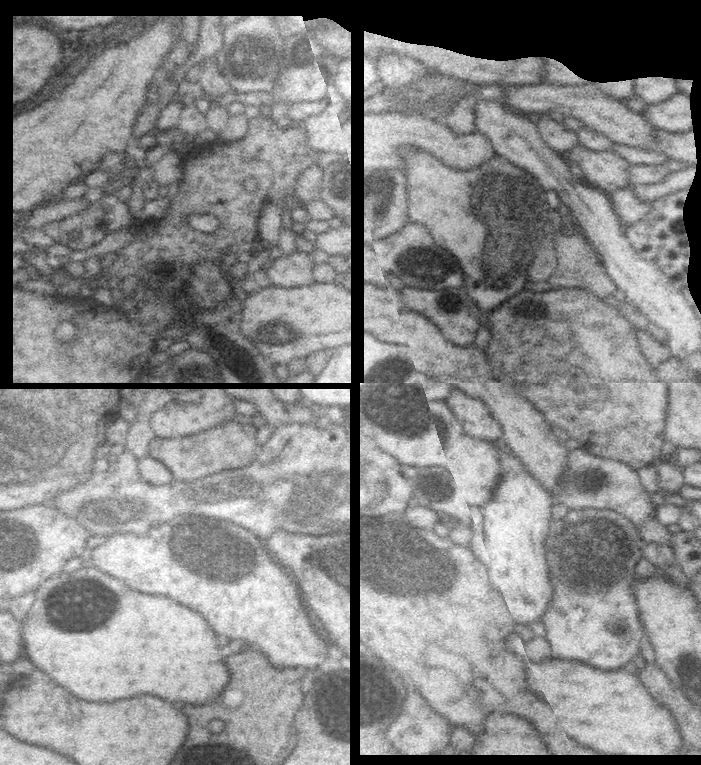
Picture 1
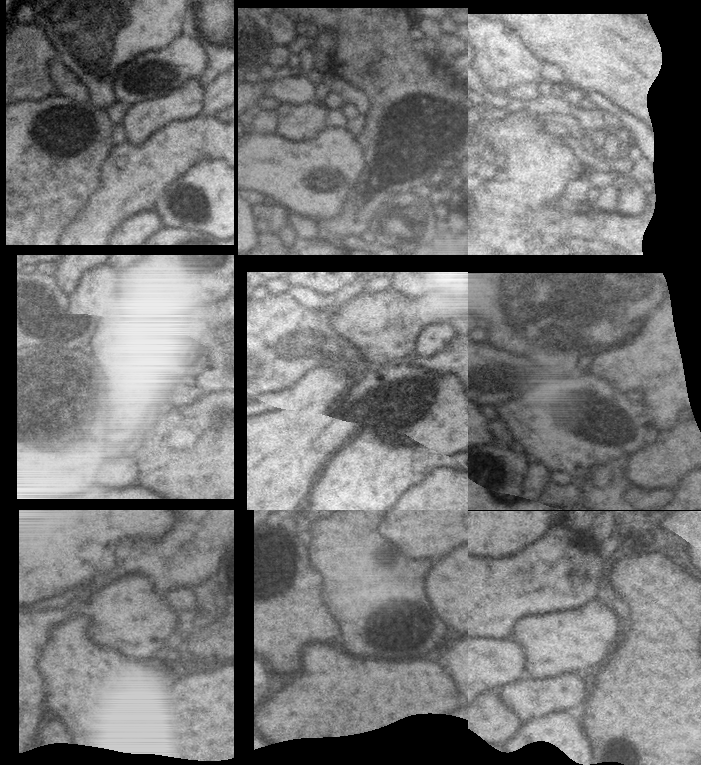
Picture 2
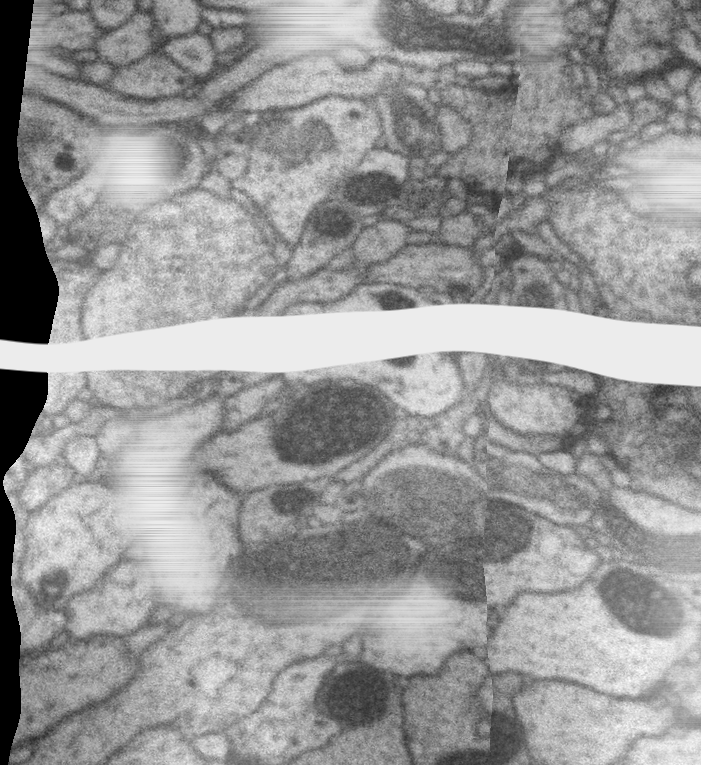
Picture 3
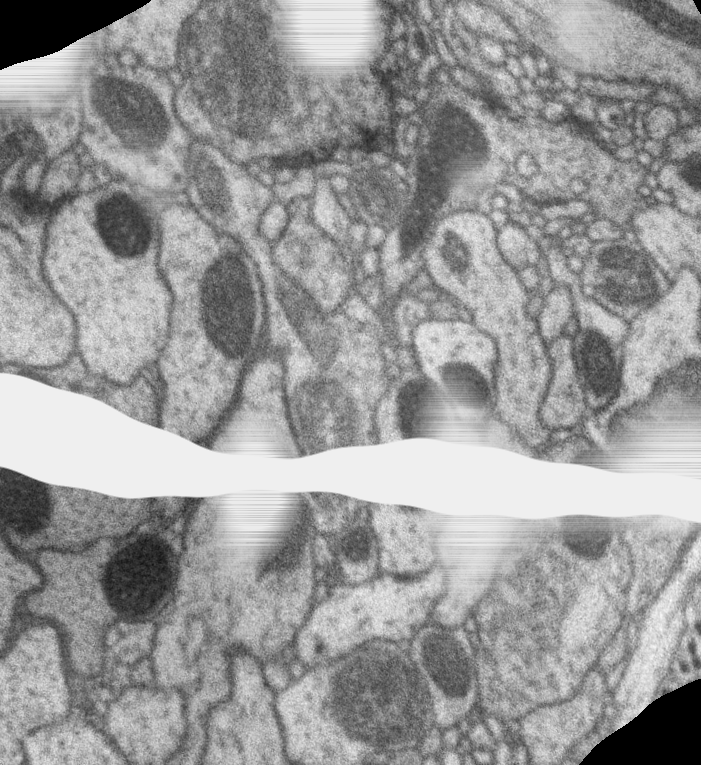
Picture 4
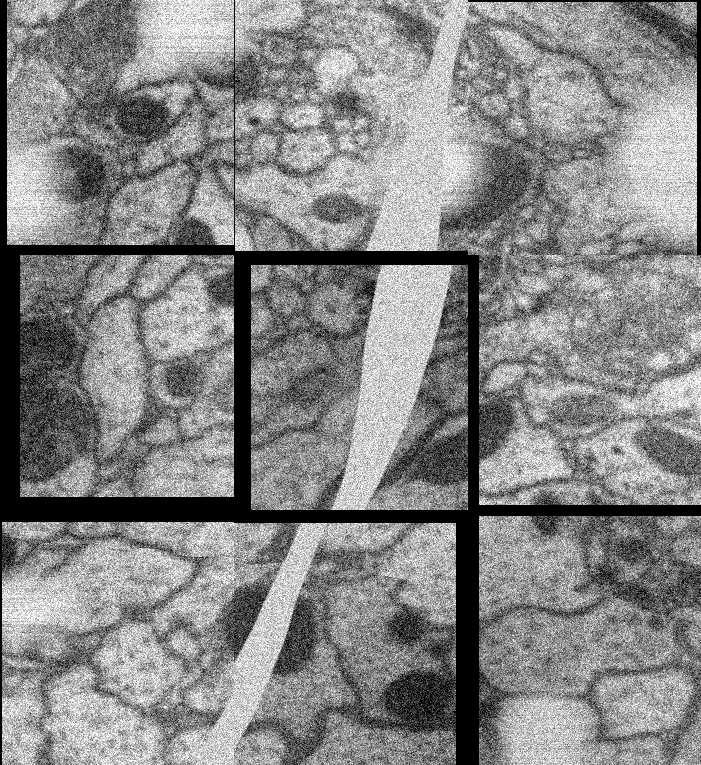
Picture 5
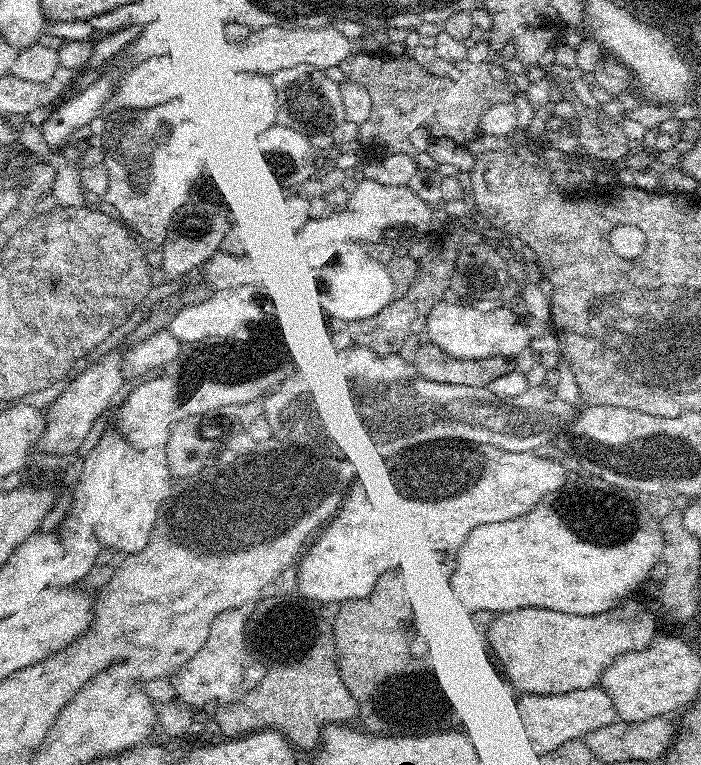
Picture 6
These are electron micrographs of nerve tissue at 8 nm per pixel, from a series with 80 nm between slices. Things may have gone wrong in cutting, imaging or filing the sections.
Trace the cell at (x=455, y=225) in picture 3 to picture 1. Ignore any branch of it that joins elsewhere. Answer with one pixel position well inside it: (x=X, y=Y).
(x=290, y=270)

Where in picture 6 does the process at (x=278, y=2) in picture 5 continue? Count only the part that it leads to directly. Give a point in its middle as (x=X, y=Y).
(x=156, y=81)

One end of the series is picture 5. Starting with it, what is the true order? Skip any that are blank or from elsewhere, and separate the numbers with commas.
5, 2, 4, 1, 6, 3

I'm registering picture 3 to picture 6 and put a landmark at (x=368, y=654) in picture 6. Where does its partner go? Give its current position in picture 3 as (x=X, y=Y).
(x=433, y=729)

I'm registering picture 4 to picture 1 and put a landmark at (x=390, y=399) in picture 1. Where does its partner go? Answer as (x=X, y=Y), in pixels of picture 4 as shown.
(x=423, y=406)

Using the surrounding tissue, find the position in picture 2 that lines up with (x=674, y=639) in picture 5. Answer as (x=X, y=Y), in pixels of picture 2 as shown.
(x=595, y=580)

